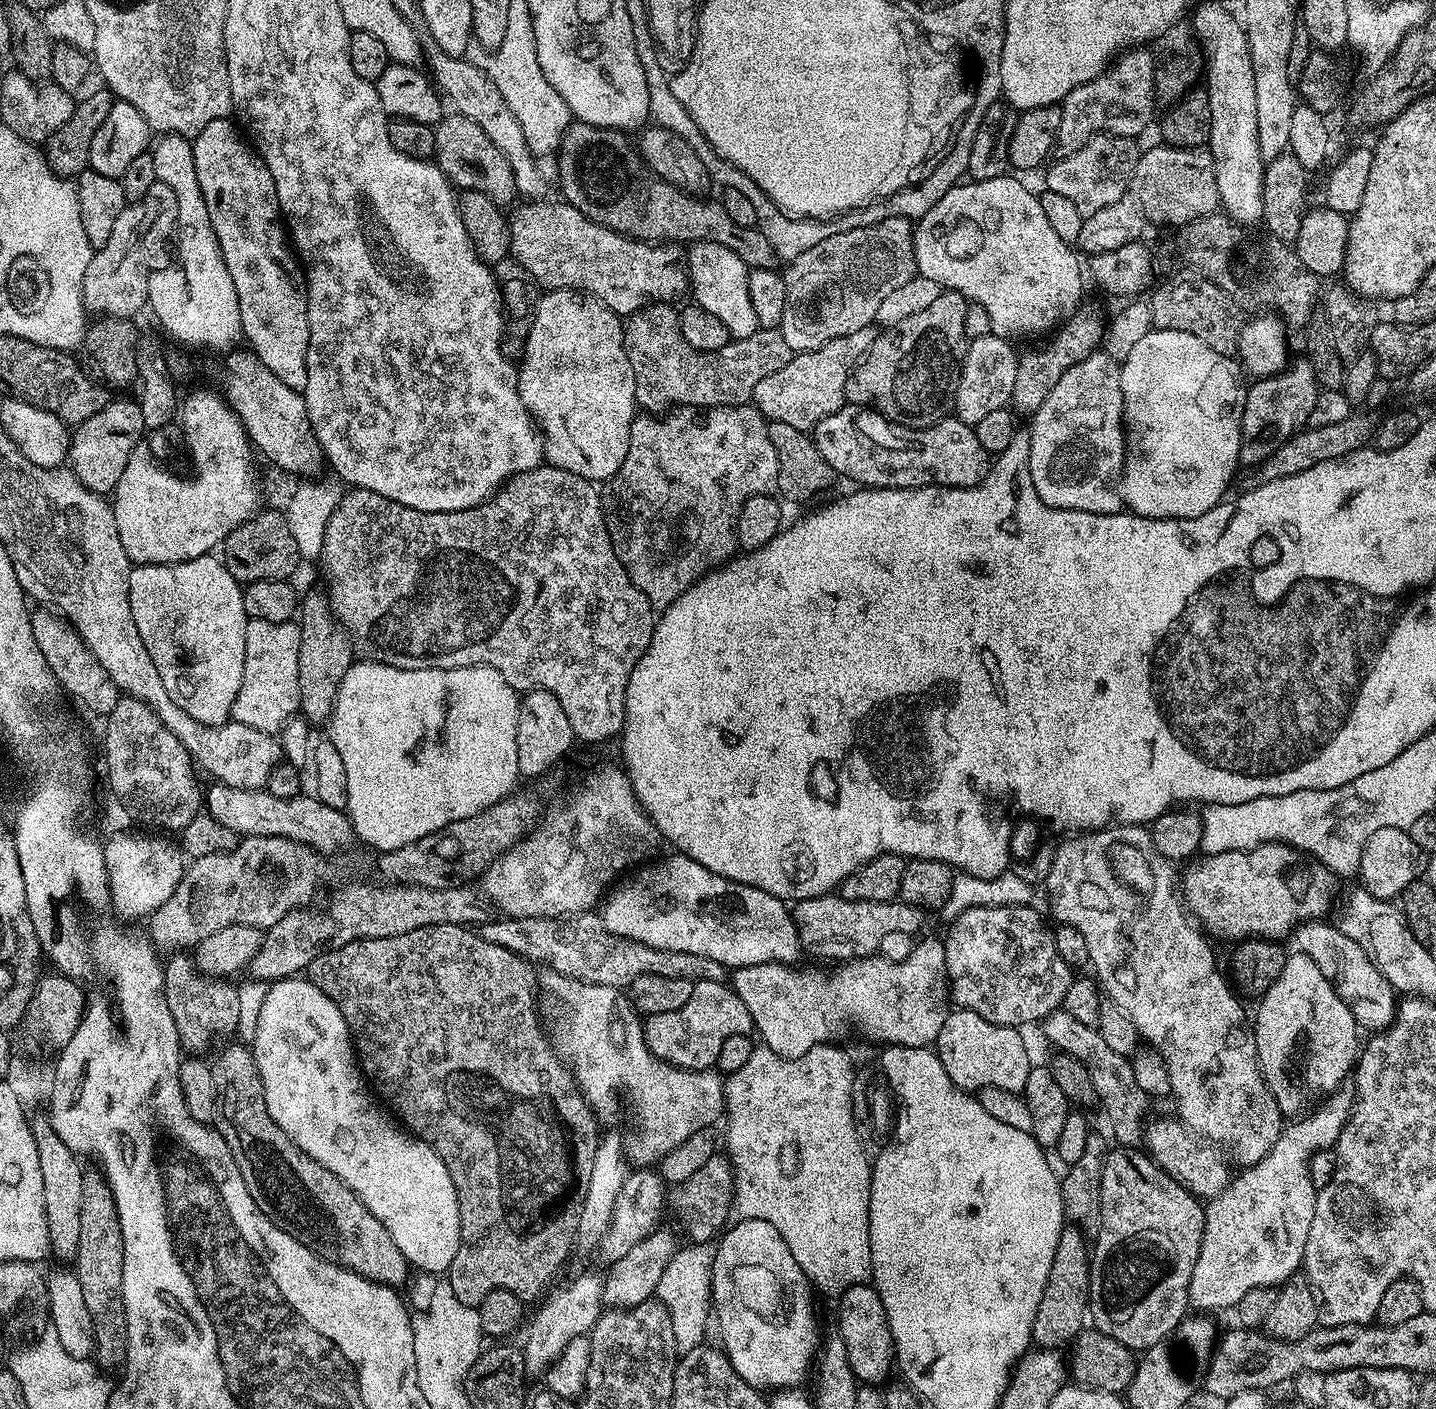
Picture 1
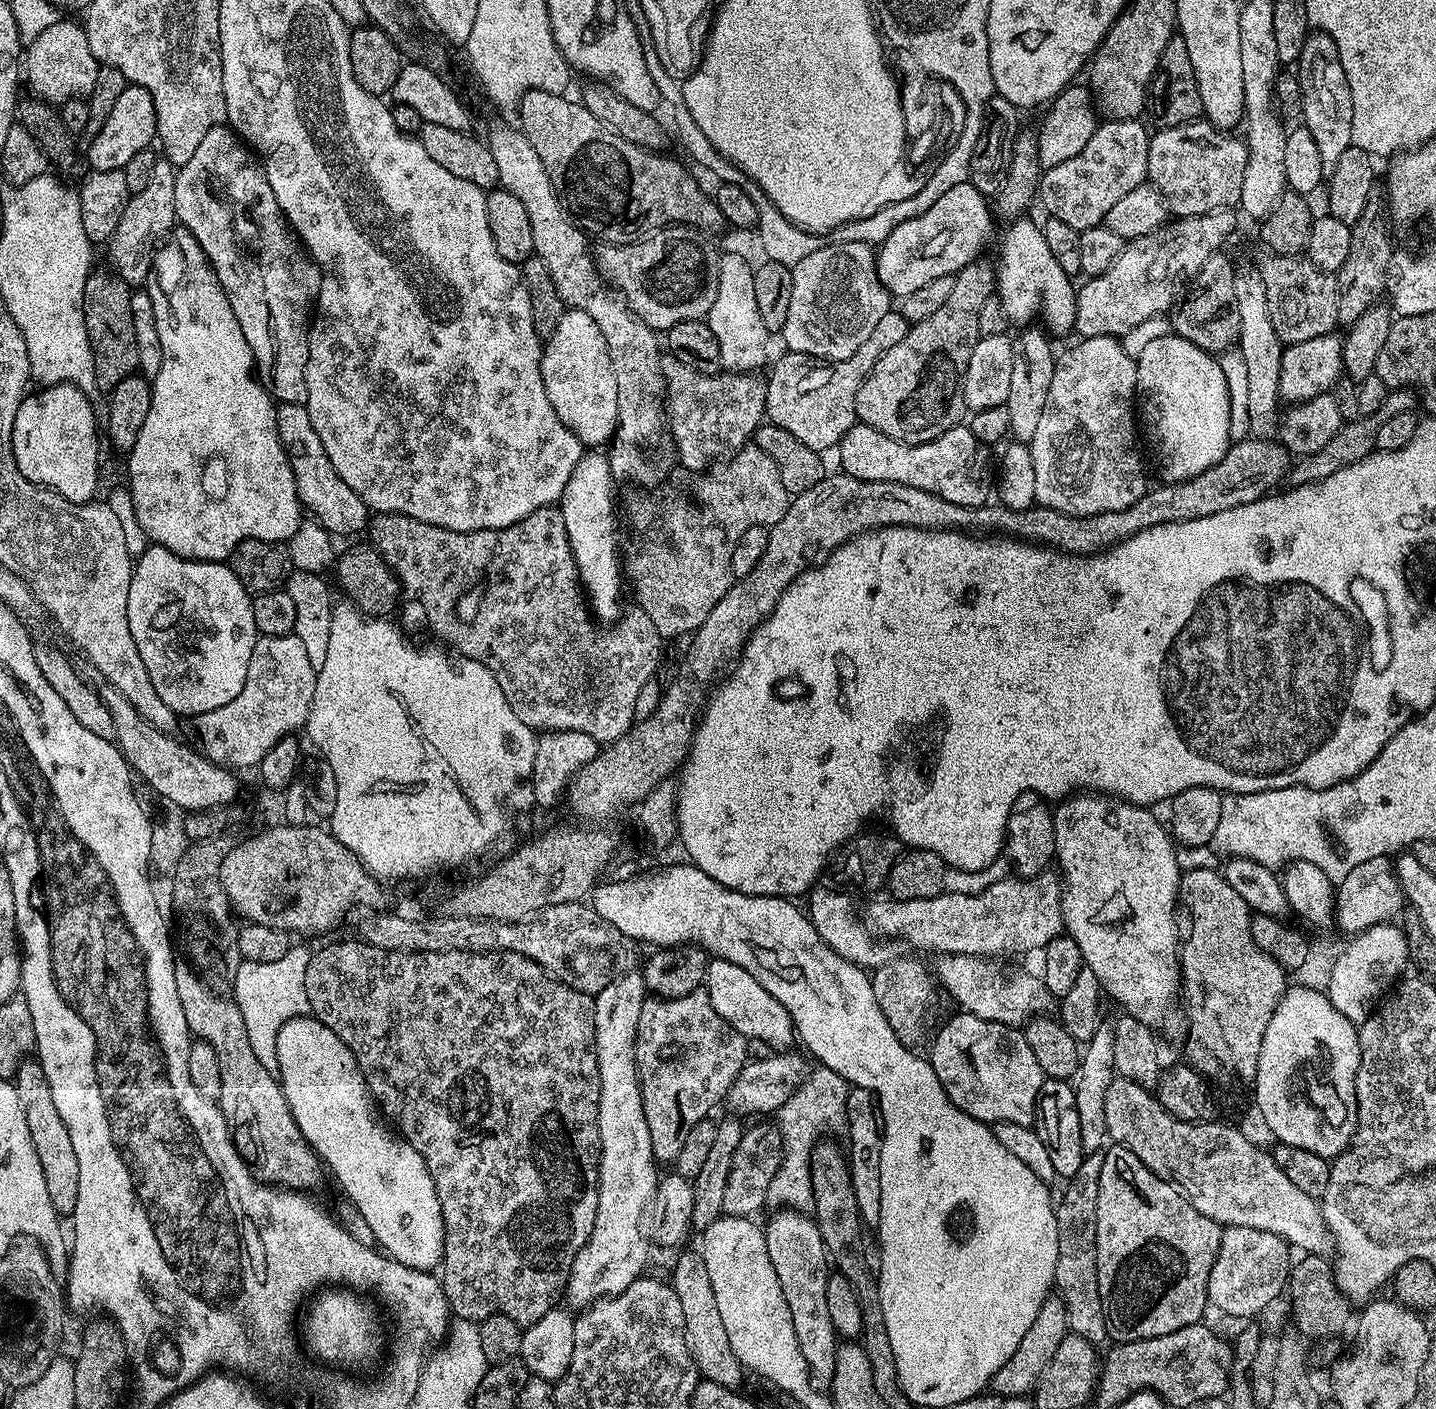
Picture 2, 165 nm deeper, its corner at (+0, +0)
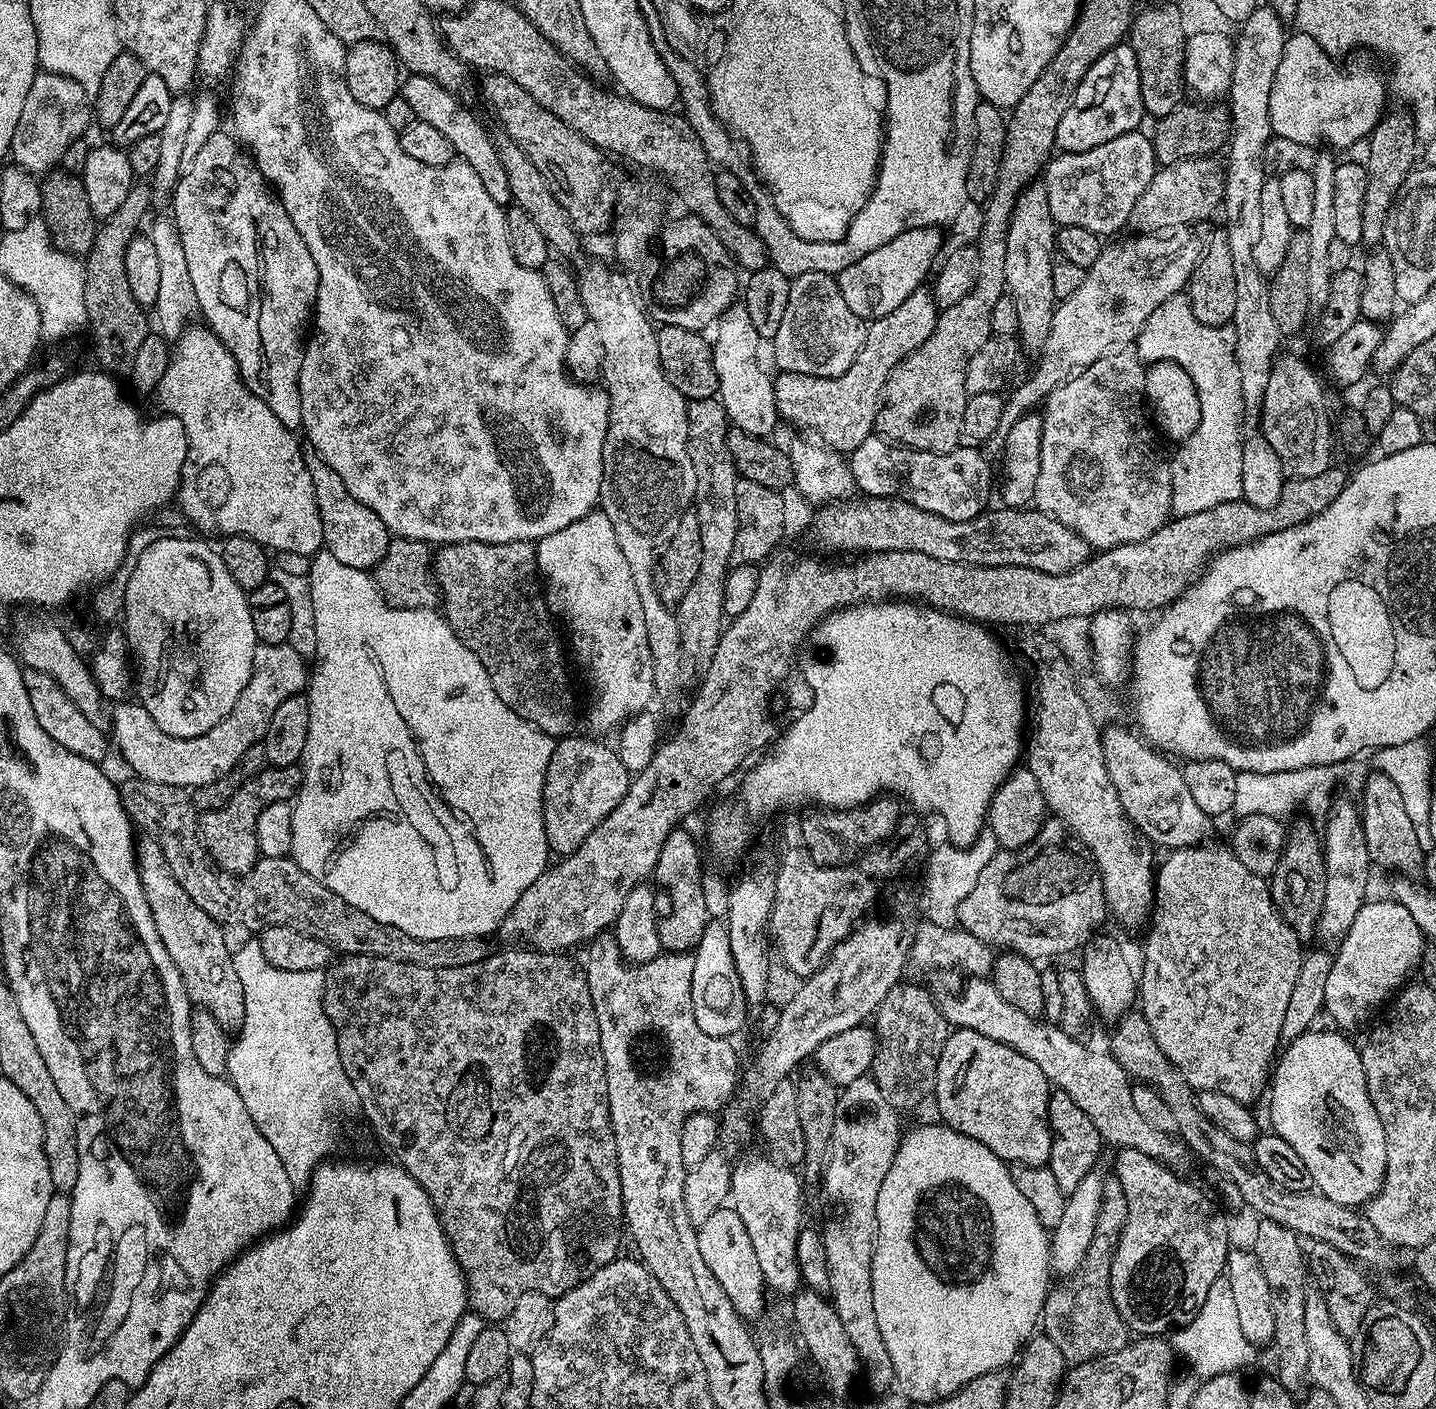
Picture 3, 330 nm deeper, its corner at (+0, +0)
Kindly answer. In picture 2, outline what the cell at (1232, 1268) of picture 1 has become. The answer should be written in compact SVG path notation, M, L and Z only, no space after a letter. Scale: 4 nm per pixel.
M1246 1226L1224 1228L1220 1234L1218 1258L1214 1258L1214 1270L1210 1270L1209 1305L1228 1316L1256 1318L1279 1292L1285 1291L1290 1271L1288 1252L1288 1243L1266 1230L1250 1230Z

